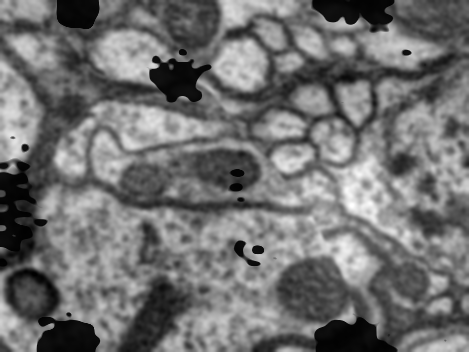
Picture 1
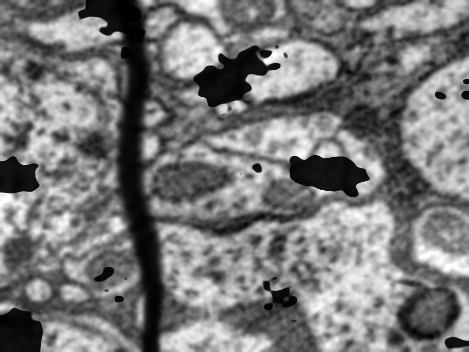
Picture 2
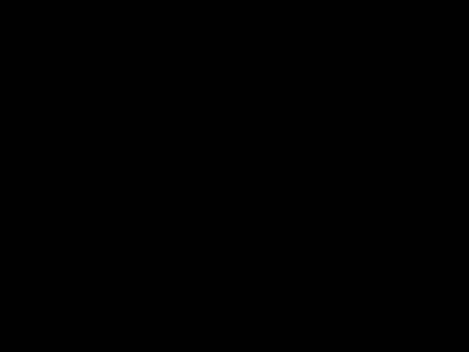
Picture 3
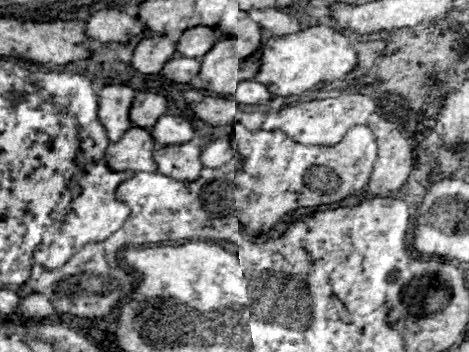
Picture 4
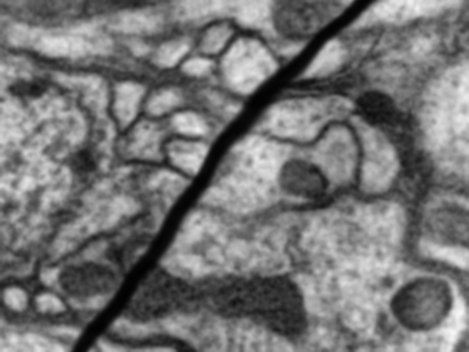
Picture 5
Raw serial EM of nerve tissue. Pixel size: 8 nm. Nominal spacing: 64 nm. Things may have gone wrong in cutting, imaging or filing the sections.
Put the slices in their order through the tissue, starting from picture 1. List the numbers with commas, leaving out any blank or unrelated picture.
1, 2, 5, 4

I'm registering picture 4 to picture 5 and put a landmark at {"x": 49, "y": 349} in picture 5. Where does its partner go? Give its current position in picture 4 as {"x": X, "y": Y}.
{"x": 35, "y": 351}

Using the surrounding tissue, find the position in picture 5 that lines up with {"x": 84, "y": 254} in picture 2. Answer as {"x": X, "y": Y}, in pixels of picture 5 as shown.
{"x": 54, "y": 261}

